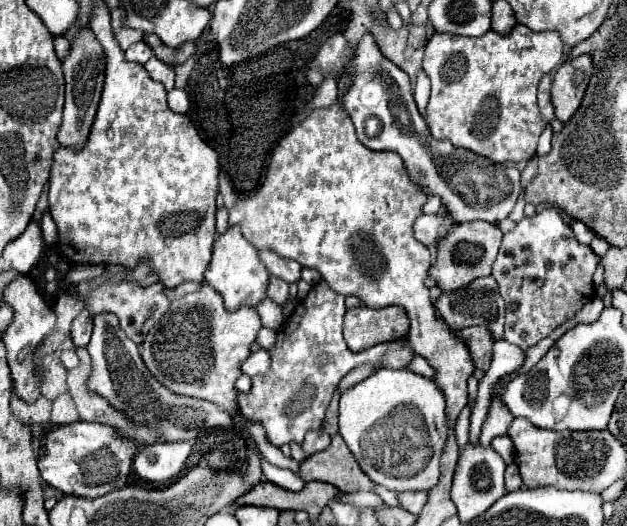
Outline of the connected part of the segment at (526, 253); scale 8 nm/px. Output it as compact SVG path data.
M544 209L534 217L524 217L516 227L504 233L498 259L492 267L492 277L498 281L500 297L506 303L506 329L504 339L518 345L520 349L534 347L540 339L548 337L556 327L572 319L584 303L594 299L596 291L592 287L592 275L596 271L598 257L588 247L576 241L572 229L560 219L556 209Z

